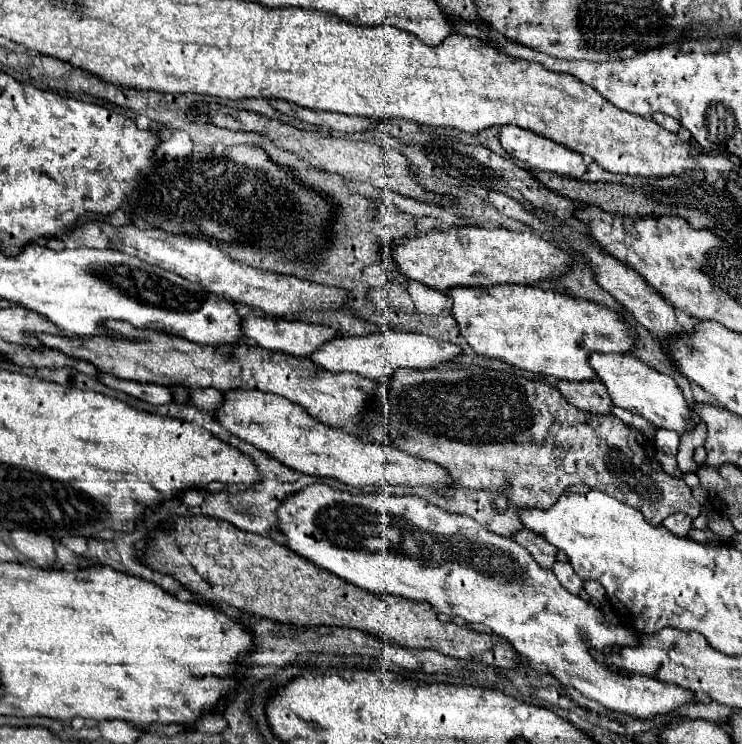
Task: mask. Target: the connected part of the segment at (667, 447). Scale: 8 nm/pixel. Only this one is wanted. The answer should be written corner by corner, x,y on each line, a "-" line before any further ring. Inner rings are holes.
657,430
657,434
655,434
655,444
657,444
659,450
669,452
669,454
675,454
675,452
677,452
677,446
679,446
679,436
675,436
675,434
669,432
669,430

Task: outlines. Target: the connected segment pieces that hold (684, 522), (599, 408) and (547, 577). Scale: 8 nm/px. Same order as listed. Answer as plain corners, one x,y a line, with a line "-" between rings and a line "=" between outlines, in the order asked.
673,514
673,516
667,516
667,520
663,520
663,528
667,528
669,532
673,532
675,536
687,536
687,532
691,530
691,516
685,516
685,514
=
559,380
557,388
579,410
585,410
591,414
611,414
611,408
613,408
611,398
607,396
607,390
603,388
603,384
599,384
597,380
595,382
593,380
591,382
=
313,484
311,488
305,488
303,492
297,492
295,496
289,496
283,506
279,508
279,522
281,522
281,534
287,538
287,546
297,552
299,556
311,560
313,564
337,574
339,578
363,588
363,590
369,590
369,592
379,592
379,594
393,594
393,596
401,596
401,598
407,598
407,600
415,600
415,602
427,602
431,604
431,608
441,616
451,616
451,618
463,618
465,622
469,624
485,624
487,628
491,628
495,634
501,634
505,636
513,646
515,650
527,660
531,662
531,666
541,666
545,668
551,676
555,676
561,684
565,686
573,686
577,688
581,694
585,694
587,698
591,700
597,700
599,704
603,704
605,708
609,710
615,710
615,712
623,712
623,714
629,714
633,718
641,718
641,720
653,720
655,716
665,716
685,704
691,704
691,702
697,702
697,694
691,692
691,690
685,690
681,686
675,686
675,684
667,684
667,682
661,682
653,676
639,676
639,674
627,674
627,672
621,672
621,670
615,670
615,668
607,668
607,664
603,662
597,662
589,652
591,650
605,650
605,648
611,648
611,646
635,646
639,640
637,640
637,632
631,630
631,628
625,628
621,624
611,624
603,610
595,608
591,602
583,600
581,596
575,596
571,592
567,592
561,582
557,580
557,576
551,572
551,570
545,570
543,566
539,566
539,562
535,562
535,558
521,546
521,544
515,544
513,538
505,538
505,536
499,536
491,530
487,530
485,526
481,526
479,522
471,520
469,516
459,516
459,514
449,514
433,504
429,504
425,498
421,496
385,496
385,494
361,494
361,496
353,496
349,492
339,492
339,490
333,490
325,484

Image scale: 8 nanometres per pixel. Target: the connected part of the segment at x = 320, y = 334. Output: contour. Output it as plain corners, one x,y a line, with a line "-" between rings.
247,316
243,322
243,334
245,340
257,342
257,346
273,352
287,352
289,356
311,356
317,348
321,348
325,342
335,340
339,332
325,324
311,324
301,320
283,320
283,318
271,318
271,316

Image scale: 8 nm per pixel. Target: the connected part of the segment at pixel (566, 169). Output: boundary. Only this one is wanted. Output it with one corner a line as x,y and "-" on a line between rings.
503,126
499,140
511,158
527,162
535,170
545,170
569,178
581,178
587,170
581,154
531,130
523,130
519,126

